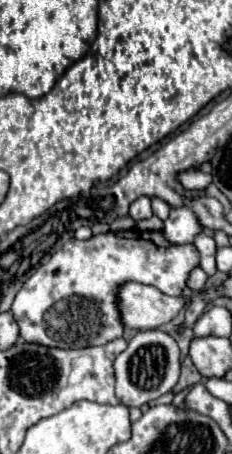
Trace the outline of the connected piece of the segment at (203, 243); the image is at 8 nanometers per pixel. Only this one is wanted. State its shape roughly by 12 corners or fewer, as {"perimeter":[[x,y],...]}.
{"perimeter":[[198,234],[200,266],[208,276],[216,274],[216,242]]}

